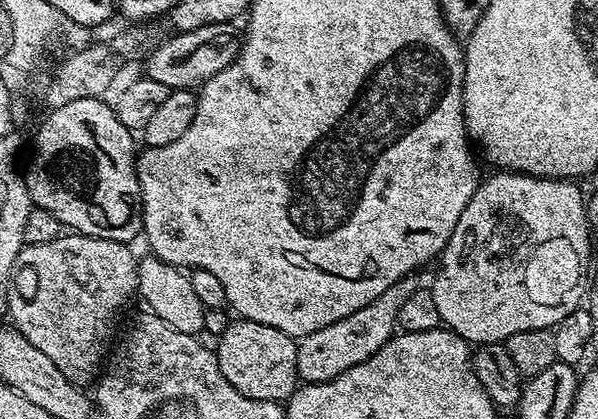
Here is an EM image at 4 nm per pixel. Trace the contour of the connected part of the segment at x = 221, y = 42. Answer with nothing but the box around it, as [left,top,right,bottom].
[145,23,239,90]

